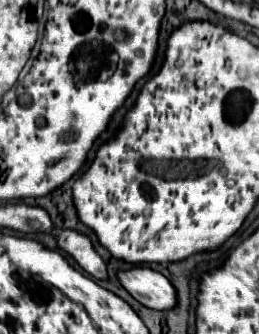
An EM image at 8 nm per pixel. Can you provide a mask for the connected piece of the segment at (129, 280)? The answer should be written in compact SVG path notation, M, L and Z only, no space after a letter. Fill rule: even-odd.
M148 266L122 270L118 272L118 280L128 294L152 310L170 310L176 304L176 290L170 280Z

